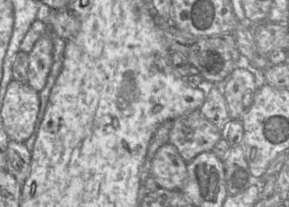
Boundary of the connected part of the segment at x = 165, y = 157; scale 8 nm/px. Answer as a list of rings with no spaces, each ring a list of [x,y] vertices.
[[[168,141],[155,152],[150,163],[150,174],[159,187],[181,190],[187,179],[186,166],[187,162]]]

